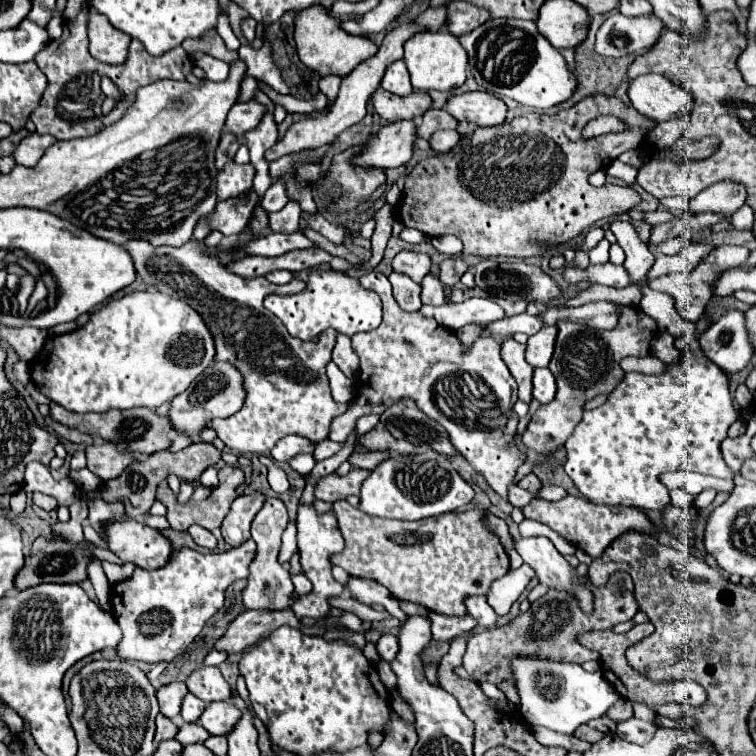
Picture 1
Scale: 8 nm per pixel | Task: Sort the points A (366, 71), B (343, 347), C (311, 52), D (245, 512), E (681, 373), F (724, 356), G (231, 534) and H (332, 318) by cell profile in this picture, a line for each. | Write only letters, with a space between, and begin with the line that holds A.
A
B
C
D G
E
F
H

